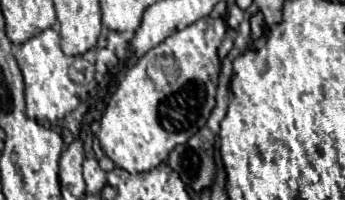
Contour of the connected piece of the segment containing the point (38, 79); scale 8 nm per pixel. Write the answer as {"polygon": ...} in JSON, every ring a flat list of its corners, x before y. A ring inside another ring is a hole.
{"polygon":[[46,29,36,37,28,39,16,49,16,61,24,75,24,91,26,91,26,115,34,121,56,121,74,111,86,97,88,89,74,85,68,77,68,69,72,65,72,57,66,57,60,49,58,31]]}

